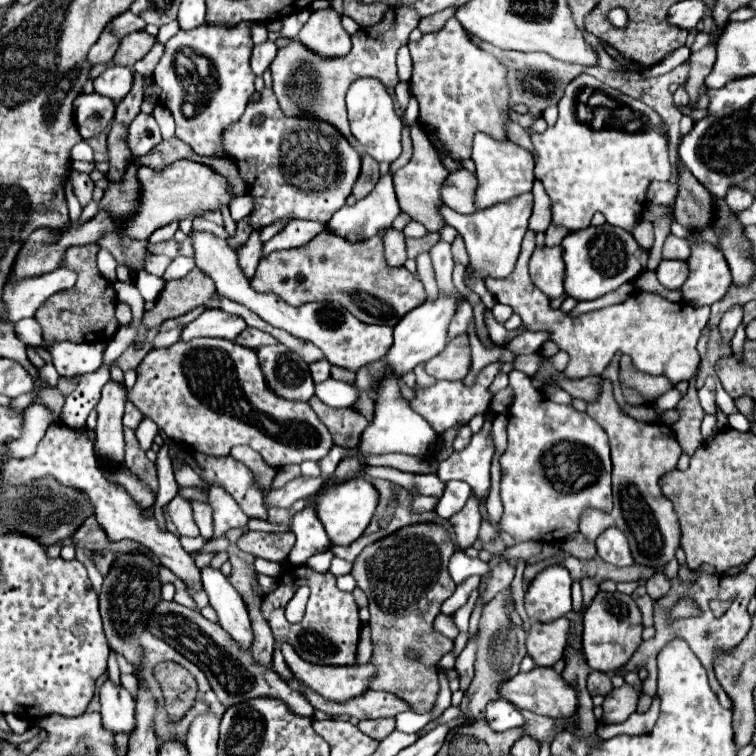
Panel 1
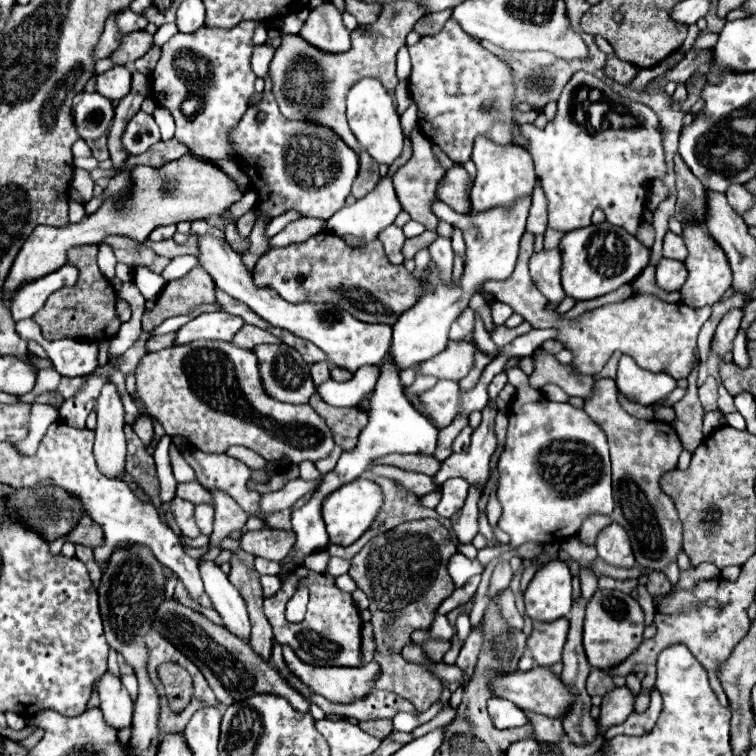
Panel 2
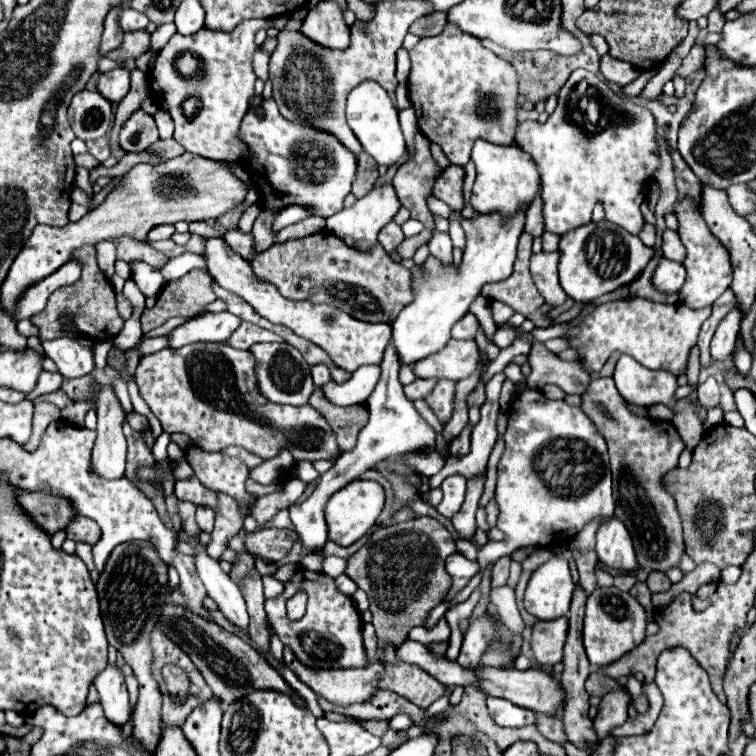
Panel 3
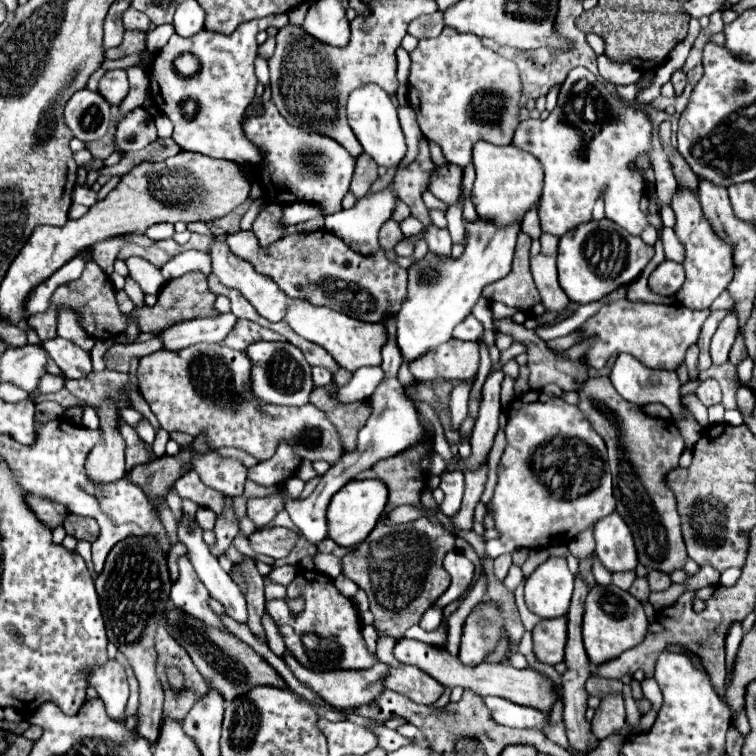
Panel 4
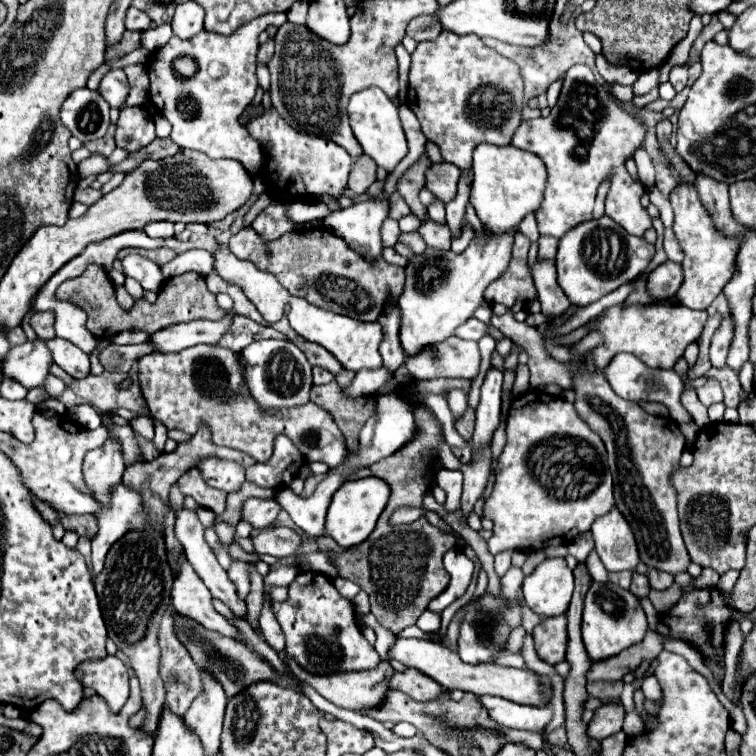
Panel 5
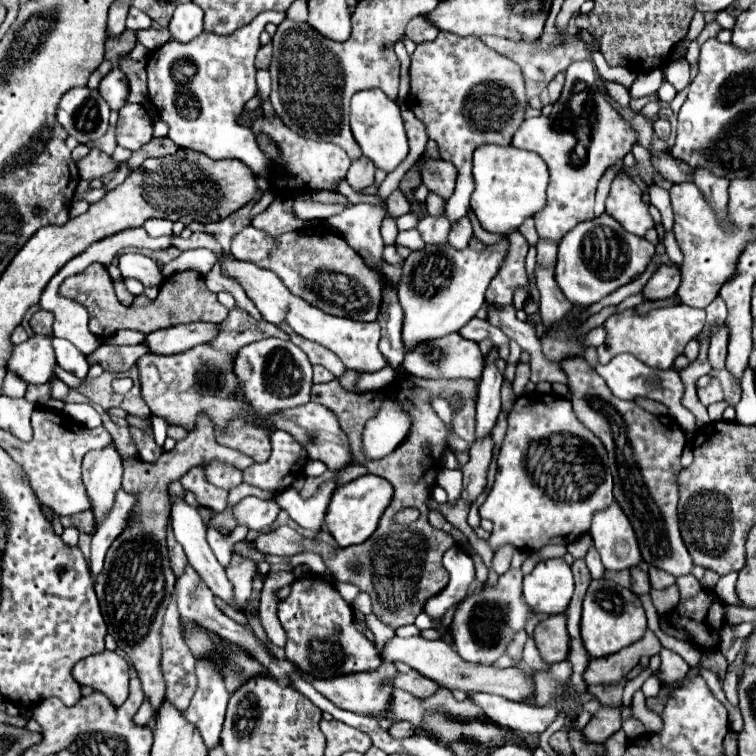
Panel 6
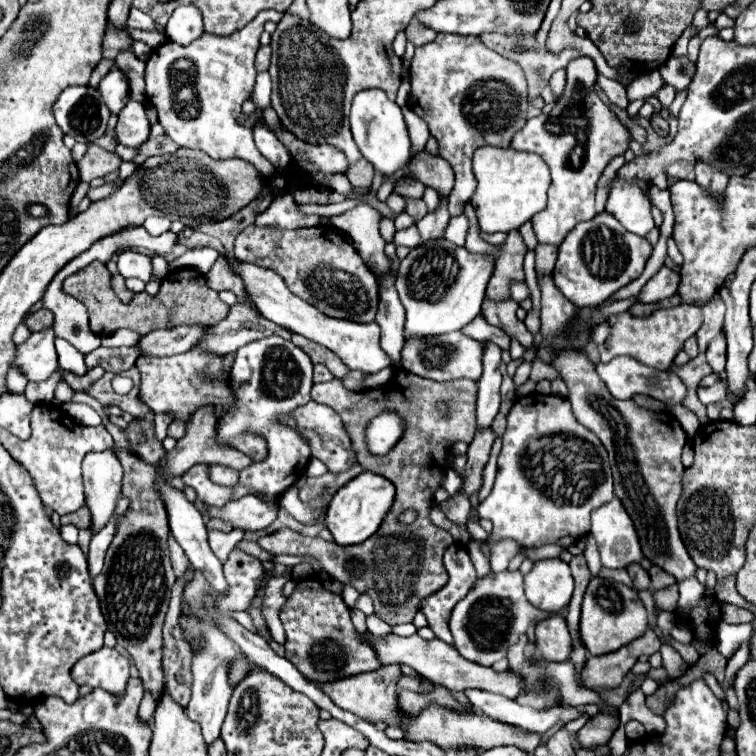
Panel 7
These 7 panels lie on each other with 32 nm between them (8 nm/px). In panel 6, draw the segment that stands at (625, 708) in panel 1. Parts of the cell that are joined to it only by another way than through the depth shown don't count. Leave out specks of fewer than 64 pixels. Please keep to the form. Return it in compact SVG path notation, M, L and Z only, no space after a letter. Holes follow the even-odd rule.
M602 706L602 708L592 716L592 720L582 728L584 742L602 744L602 742L606 742L616 730L620 730L620 726L622 726L620 708Z

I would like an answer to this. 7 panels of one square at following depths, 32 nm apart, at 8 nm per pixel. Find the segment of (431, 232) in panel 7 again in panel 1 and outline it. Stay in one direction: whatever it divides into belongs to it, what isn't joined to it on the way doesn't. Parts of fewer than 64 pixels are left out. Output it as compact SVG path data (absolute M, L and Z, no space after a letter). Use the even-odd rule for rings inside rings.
M438 240L432 250L432 264L434 264L434 272L436 272L436 282L438 288L442 292L452 292L454 284L452 284L452 268L454 268L454 260L452 260L452 250L450 244L446 240Z

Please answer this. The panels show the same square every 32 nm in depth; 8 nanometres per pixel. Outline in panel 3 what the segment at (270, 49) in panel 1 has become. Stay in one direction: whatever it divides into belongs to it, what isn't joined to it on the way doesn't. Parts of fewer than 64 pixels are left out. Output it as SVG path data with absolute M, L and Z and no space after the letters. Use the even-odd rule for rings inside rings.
M256 50L256 54L254 54L254 72L264 82L268 80L268 60L270 60L270 56L266 52Z

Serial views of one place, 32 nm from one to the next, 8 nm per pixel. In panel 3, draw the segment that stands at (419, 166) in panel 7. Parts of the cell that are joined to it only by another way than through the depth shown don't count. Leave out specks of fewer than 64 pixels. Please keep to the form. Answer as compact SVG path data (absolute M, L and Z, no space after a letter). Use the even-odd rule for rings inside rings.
M450 164L440 172L440 176L434 180L432 194L440 200L444 200L450 208L462 210L464 208L464 196L462 196L462 182L464 182L464 168Z

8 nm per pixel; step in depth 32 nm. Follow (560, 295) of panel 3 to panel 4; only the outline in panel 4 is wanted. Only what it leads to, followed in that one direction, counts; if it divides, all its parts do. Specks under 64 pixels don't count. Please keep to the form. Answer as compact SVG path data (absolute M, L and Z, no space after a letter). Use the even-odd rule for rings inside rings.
M542 254L534 256L530 260L530 270L546 312L564 312L570 300L568 296L564 296L564 290L558 284L556 256L542 256Z

